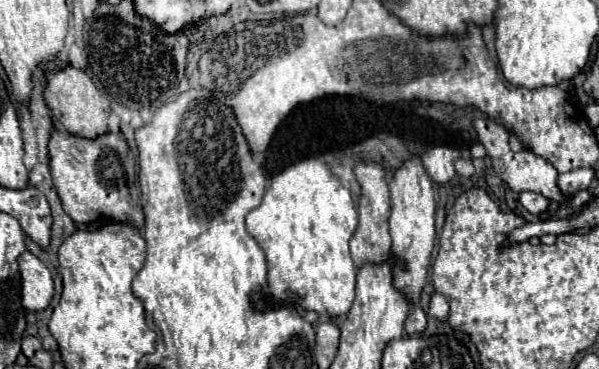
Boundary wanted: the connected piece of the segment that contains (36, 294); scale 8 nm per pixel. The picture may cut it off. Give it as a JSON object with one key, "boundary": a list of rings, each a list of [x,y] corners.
{"boundary":[[[25,251],[19,261],[21,273],[21,303],[27,311],[43,311],[47,309],[54,295],[54,282],[45,263],[35,257],[31,251]]]}

